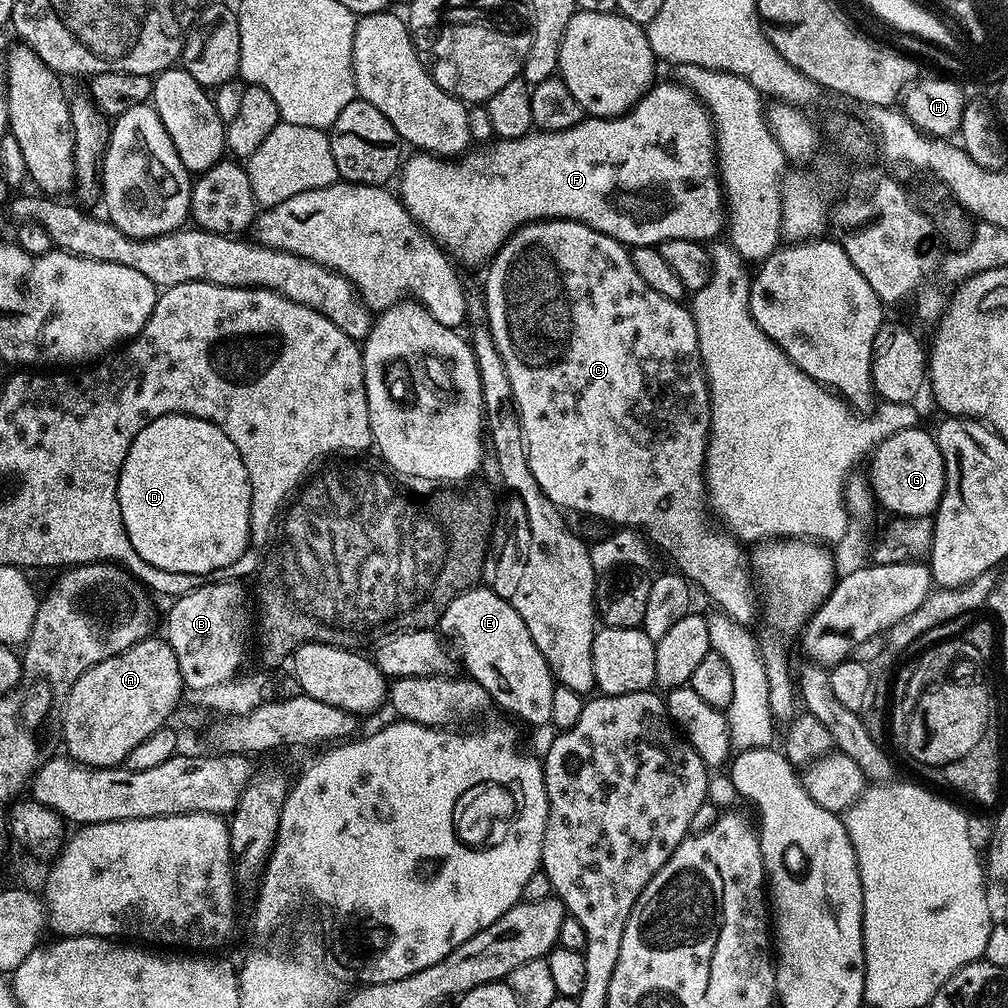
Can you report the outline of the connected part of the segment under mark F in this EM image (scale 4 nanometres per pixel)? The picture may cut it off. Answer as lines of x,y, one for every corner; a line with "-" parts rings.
653,86
648,89
643,99
638,101
631,112
615,118
585,118
571,129
559,132
533,131
531,135
518,136
513,140
497,139
495,142
485,143
477,152
465,151
457,164
451,164
451,159
441,158
436,154
412,154
403,161
398,172
400,192
398,199
404,205
409,216
432,240
444,250
453,261
461,260
464,264
480,264
491,261
500,251
509,236
517,228
542,220
576,220
579,224
614,238
625,246
658,246
667,240
682,238
705,242
711,238
716,230
716,216
708,209
708,160
710,164
710,149
714,140
710,135
710,122
707,113
702,109
698,100
686,90
677,88
659,88

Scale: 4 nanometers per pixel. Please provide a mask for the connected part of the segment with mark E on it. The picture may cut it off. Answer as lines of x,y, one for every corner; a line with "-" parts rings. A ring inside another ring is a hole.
488,586
468,588
449,602
440,616
438,628
441,633
449,632
464,643
468,651
468,668
472,671
471,679
487,688
489,697
508,711
505,713
528,726
549,723
550,701
554,699
558,685
546,658
542,658
542,650
534,646
534,638
530,638
530,630
526,630
522,614
518,614
510,602
503,600
-
484,672
497,672
504,676
504,684
492,684
491,678
484,676

